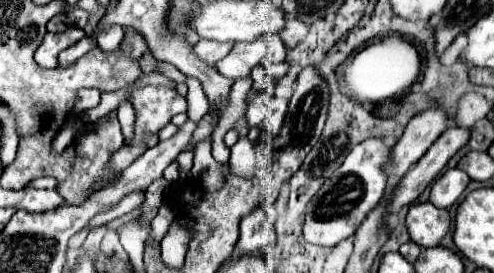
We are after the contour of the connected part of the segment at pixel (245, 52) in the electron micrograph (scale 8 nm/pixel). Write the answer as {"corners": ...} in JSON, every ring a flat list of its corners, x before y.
{"corners":[[261,35,253,43,235,43,223,61,215,63,215,69,223,73,225,77,239,79,251,73,251,69,257,63,263,63,265,59,273,59,275,63,285,61,285,45,279,39,279,35]]}

